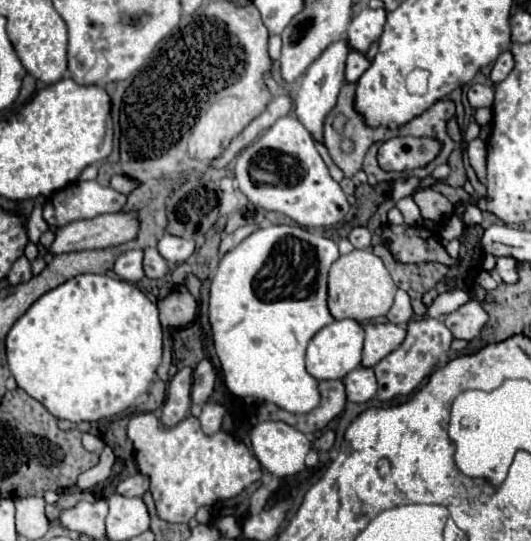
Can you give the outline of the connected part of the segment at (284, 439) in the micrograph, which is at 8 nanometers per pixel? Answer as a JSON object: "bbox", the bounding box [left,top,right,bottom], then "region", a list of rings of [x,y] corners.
{"bbox":[251,422,311,478],"region":[[[261,422],[251,430],[251,446],[265,470],[287,478],[305,470],[311,440],[285,422]]]}

